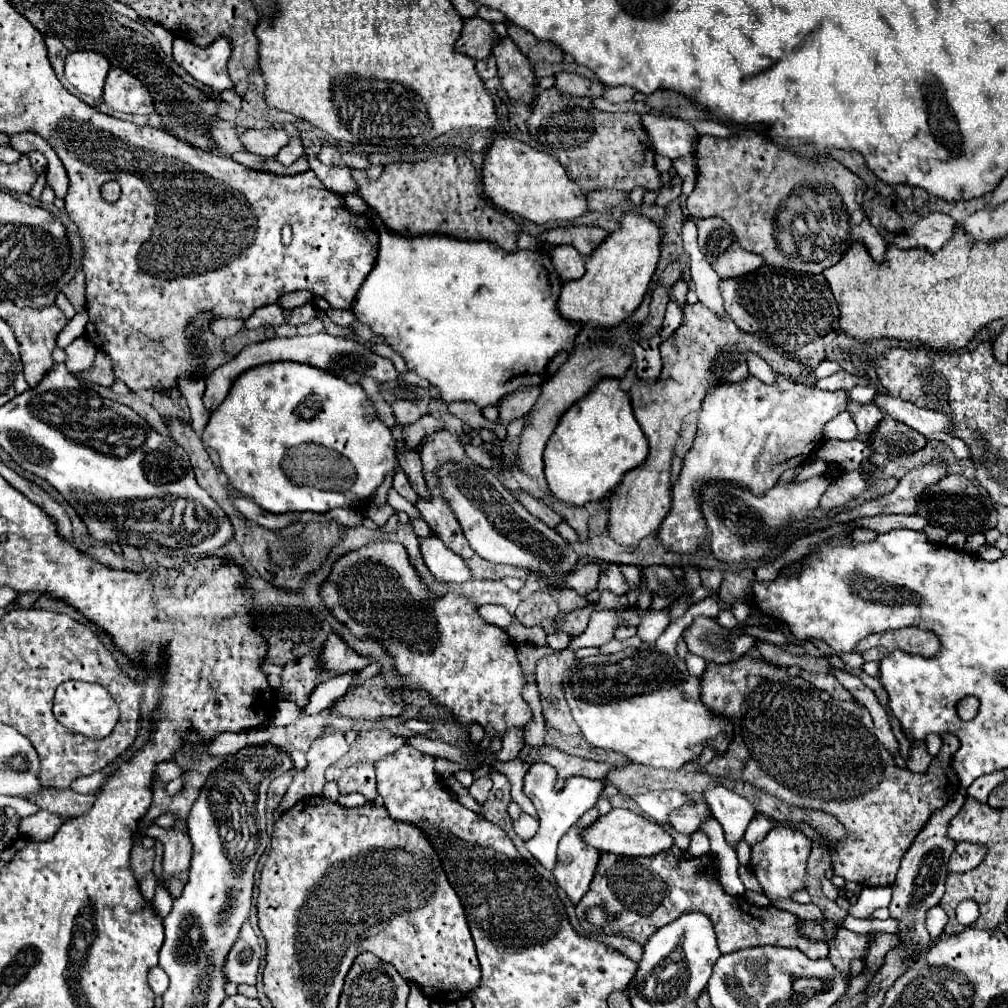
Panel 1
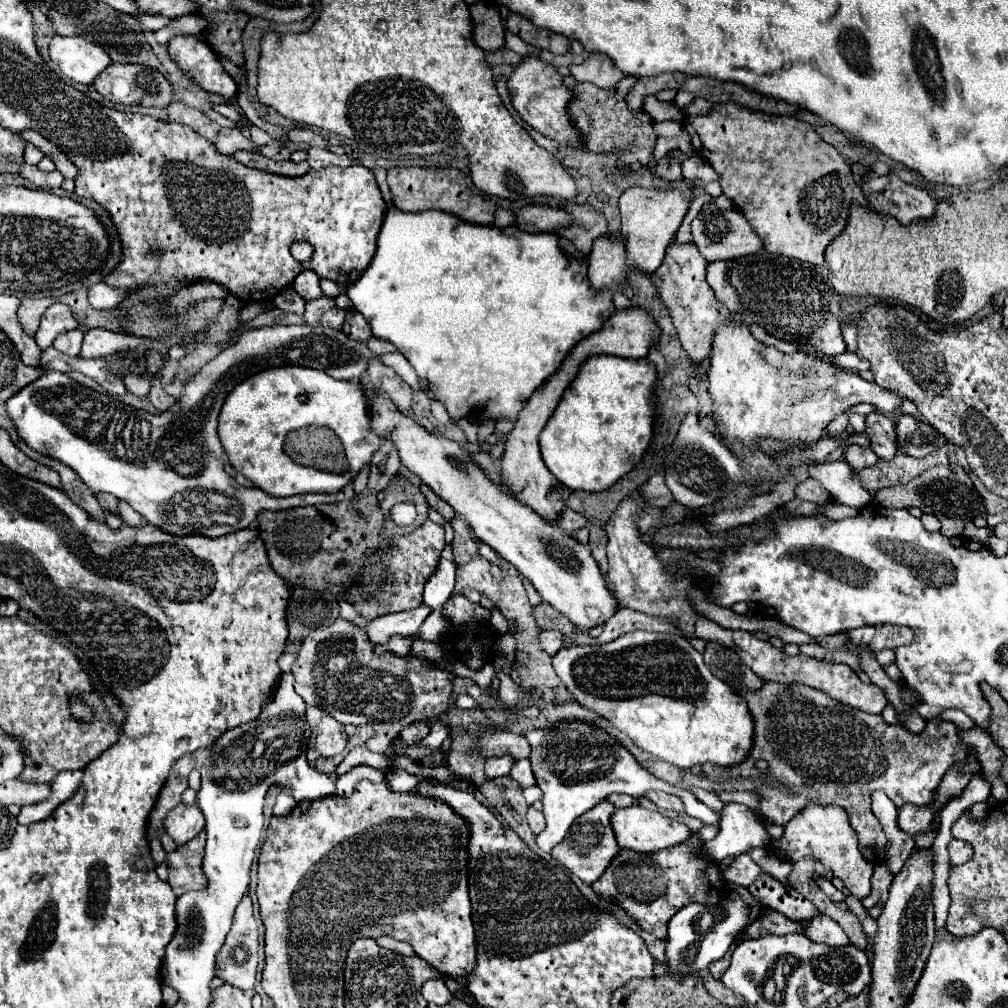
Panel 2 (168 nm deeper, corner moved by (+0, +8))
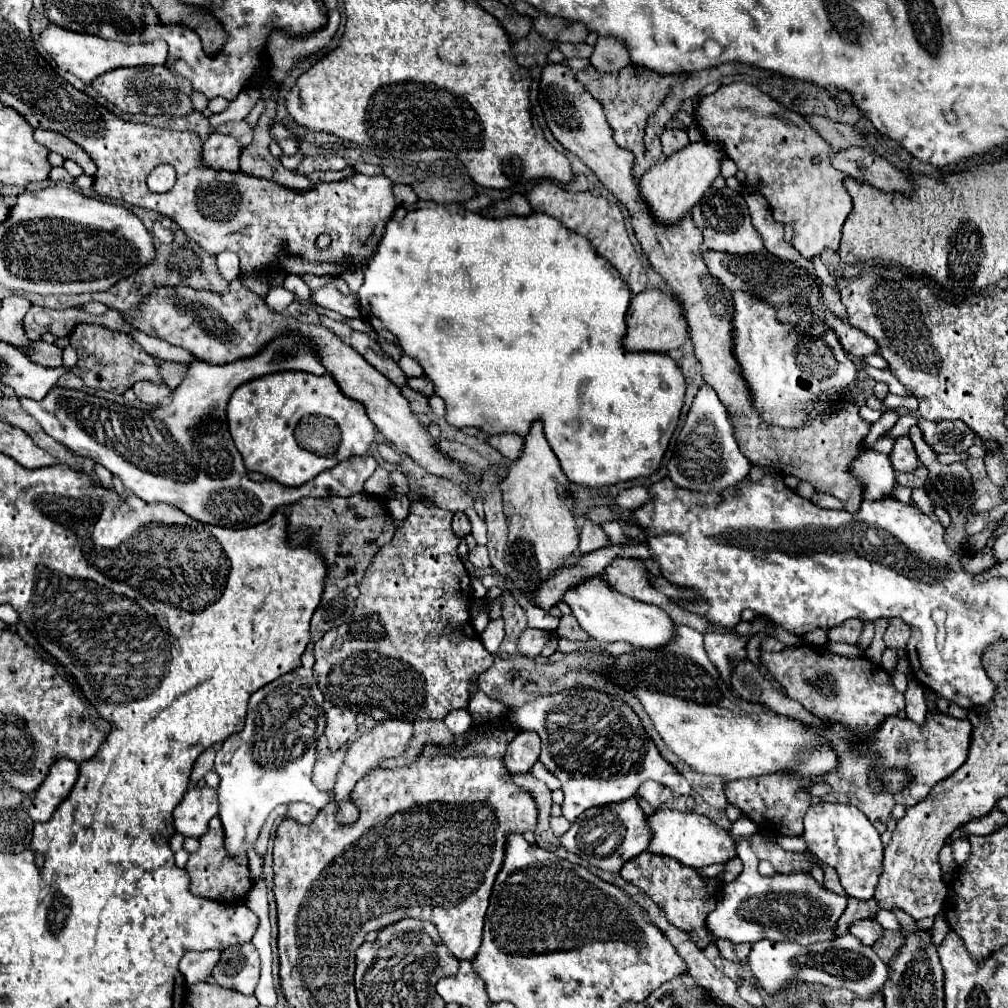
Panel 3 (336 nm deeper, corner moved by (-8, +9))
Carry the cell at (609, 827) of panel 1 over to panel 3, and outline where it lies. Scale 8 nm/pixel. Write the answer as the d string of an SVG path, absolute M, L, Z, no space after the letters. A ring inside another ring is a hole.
M659 809L653 817L649 817L649 827L653 829L653 839L649 845L649 851L663 853L679 863L699 869L713 863L727 863L737 855L735 851L735 839L729 835L729 831L721 829L717 823L713 823L707 815L691 813L691 811L673 811L673 809Z

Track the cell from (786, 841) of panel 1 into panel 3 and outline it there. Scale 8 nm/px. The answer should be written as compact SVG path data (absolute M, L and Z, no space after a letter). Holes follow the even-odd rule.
M841 803L811 805L805 813L803 839L811 853L815 853L825 865L839 873L839 881L849 897L861 901L873 897L883 869L883 843L879 831L857 807Z

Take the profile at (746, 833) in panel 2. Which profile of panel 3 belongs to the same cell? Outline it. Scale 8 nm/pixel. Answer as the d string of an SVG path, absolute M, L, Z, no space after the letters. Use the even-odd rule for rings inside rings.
M745 839L737 841L737 855L743 861L743 873L725 885L725 895L717 903L717 909L709 913L707 927L715 939L729 939L733 943L757 943L759 939L793 941L799 945L811 945L817 941L829 941L835 935L837 921L847 907L847 897L831 893L813 879L811 873L795 873L775 877L763 877L757 871L757 857Z

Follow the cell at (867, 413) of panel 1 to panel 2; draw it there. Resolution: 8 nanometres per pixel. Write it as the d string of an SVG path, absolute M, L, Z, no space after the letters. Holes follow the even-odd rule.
M877 412L867 414L865 434L871 440L871 450L879 458L891 460L895 456L895 452L897 452L897 446L895 446L895 426L893 426L893 422L887 416L877 414Z

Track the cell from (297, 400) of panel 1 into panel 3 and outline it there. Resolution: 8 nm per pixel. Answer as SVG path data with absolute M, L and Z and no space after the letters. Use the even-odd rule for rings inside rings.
M281 371L271 373L253 381L239 385L231 401L227 405L227 423L229 433L235 441L235 447L243 455L245 467L249 471L263 473L281 485L299 487L319 473L335 467L339 461L349 459L351 455L367 455L369 445L375 439L375 425L369 421L365 407L353 399L347 399L335 379L331 375L311 375L311 373L297 373L297 371Z

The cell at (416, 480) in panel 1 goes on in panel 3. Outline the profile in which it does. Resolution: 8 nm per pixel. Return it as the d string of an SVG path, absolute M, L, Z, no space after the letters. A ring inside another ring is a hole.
M455 513L453 517L453 531L457 537L465 537L471 533L471 525L469 525L469 519L465 513Z

